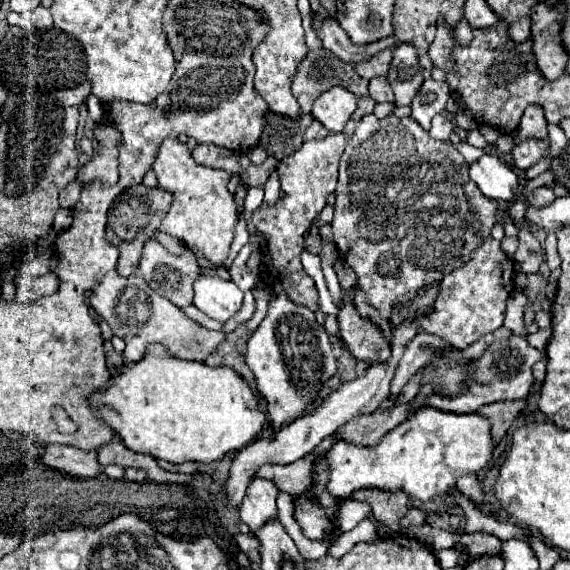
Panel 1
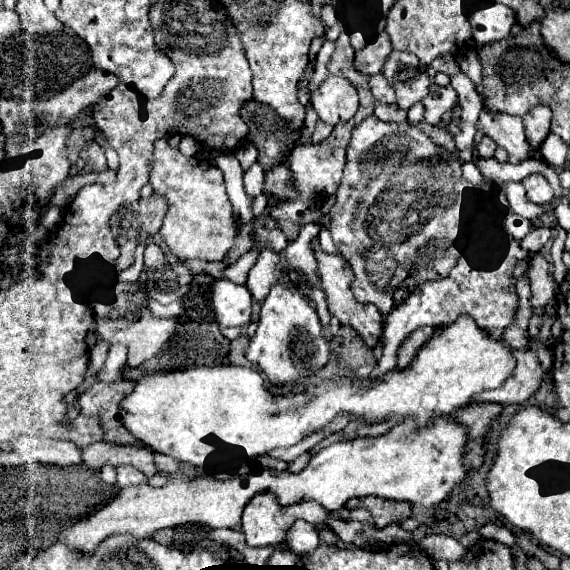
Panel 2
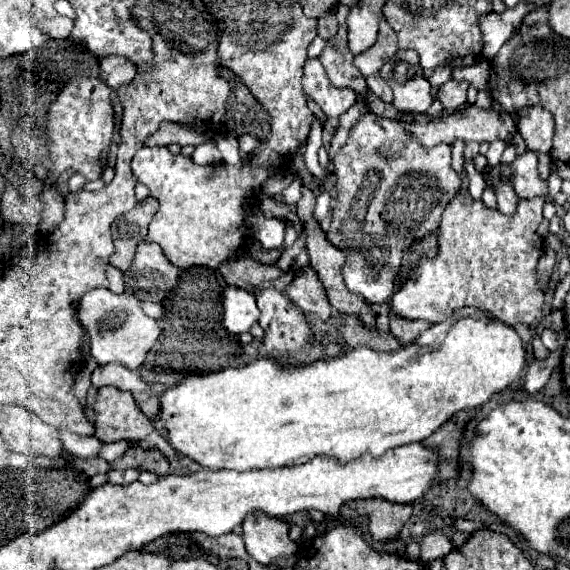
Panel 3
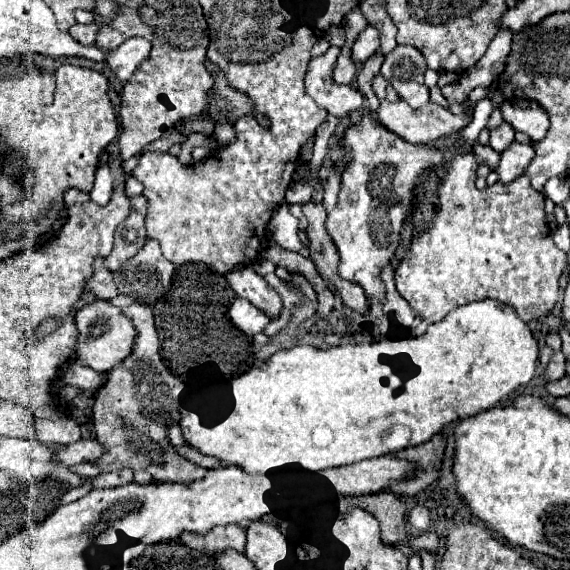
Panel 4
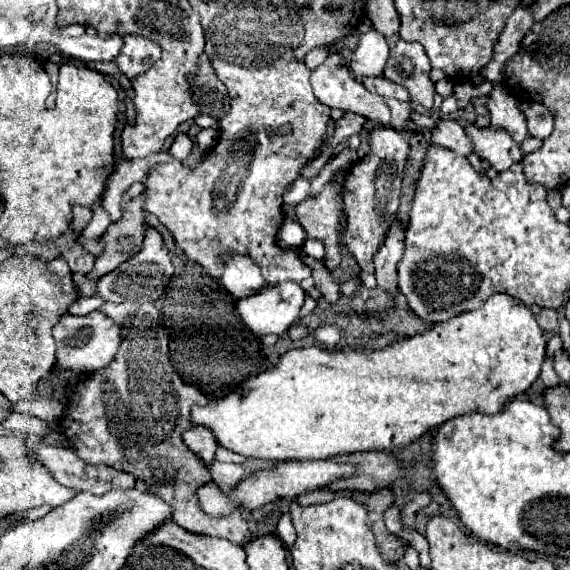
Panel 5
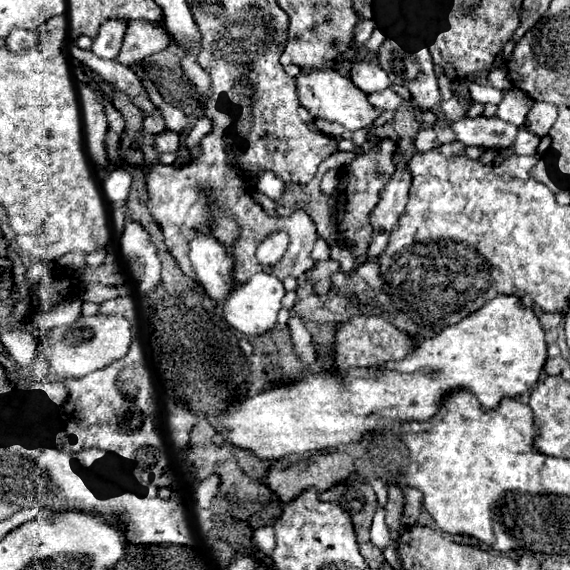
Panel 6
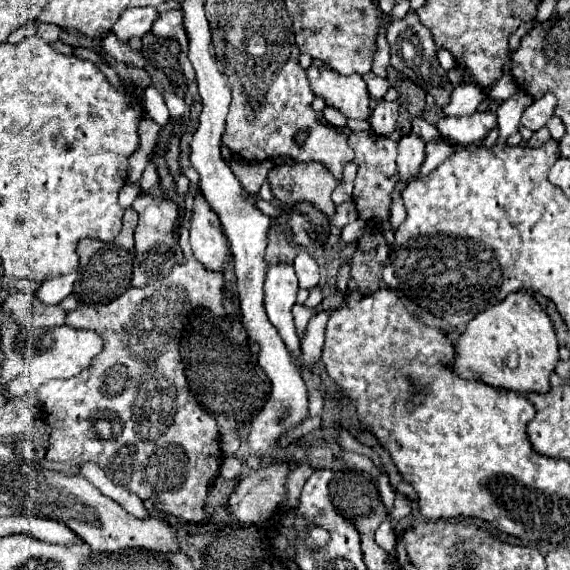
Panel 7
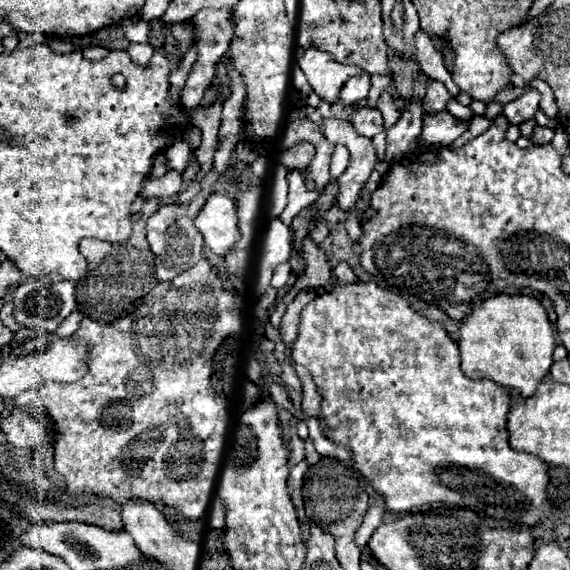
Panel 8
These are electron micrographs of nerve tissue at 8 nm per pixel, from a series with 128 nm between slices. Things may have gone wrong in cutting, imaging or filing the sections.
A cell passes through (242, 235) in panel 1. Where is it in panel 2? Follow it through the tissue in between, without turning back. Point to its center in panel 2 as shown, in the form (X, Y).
(263, 239)

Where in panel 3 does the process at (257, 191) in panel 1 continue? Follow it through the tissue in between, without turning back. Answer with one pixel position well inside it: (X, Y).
(228, 145)

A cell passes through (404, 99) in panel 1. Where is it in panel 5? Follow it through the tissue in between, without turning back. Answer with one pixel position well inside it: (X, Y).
(407, 64)

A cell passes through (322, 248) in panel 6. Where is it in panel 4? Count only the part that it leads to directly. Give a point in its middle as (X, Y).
(283, 228)

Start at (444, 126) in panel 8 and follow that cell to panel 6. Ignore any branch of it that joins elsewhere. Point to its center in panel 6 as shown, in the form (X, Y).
(491, 134)

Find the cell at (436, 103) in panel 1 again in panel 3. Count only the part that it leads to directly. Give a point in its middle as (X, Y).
(453, 95)

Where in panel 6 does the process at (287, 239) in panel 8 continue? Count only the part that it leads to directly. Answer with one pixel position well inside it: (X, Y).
(255, 307)

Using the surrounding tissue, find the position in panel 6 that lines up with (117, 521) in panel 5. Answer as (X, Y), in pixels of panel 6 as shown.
(133, 517)

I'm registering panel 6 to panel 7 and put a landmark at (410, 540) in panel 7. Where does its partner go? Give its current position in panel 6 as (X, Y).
(402, 542)

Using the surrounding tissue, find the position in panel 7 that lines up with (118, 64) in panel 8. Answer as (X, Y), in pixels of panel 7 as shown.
(108, 62)

